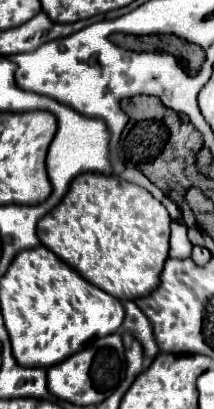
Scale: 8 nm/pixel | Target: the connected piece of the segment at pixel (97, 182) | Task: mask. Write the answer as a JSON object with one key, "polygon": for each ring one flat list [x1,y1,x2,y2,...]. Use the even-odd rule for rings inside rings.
{"polygon":[[102,173,78,175,66,197,44,219,38,221,38,239,52,249,66,265,76,269,86,281,110,293,116,299,138,299,156,289,164,261,168,259,170,215,166,207,154,199,146,189]]}

